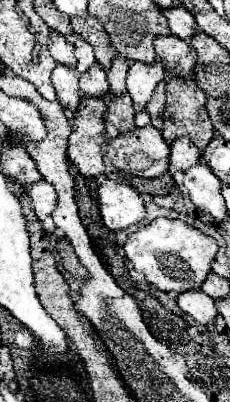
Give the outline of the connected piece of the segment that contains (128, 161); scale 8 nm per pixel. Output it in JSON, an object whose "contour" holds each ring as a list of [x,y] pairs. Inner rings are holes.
{"contour":[[[154,126],[134,128],[132,132],[118,134],[112,144],[114,142],[118,142],[118,160],[114,162],[114,166],[130,176],[158,178],[170,164],[170,148],[164,142],[160,130],[156,130]]]}

